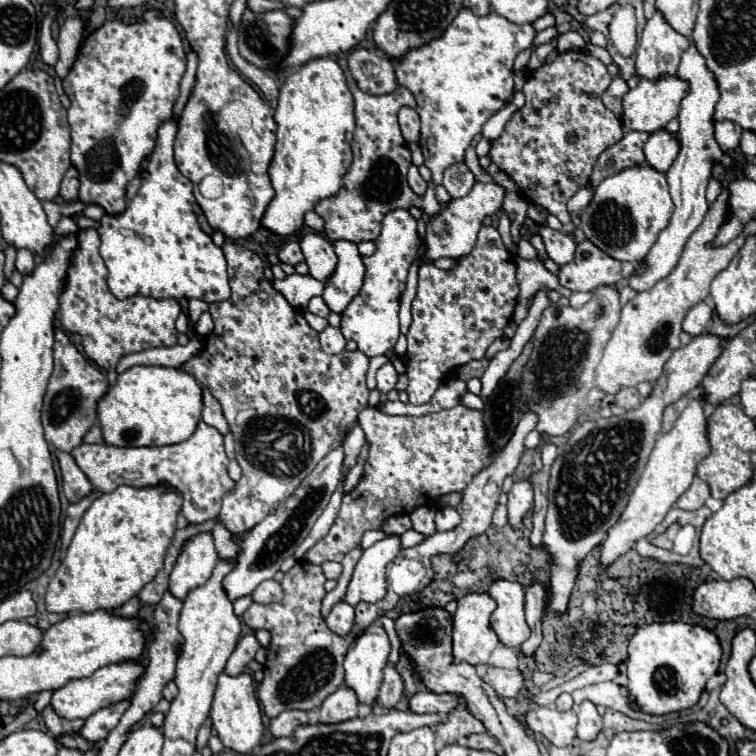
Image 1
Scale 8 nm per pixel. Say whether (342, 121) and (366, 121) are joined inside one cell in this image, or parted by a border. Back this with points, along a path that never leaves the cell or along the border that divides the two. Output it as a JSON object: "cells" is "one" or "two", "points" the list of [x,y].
{"cells":"two","points":[[346,74],[347,85],[349,86],[349,89],[351,90],[351,93],[353,94],[353,97],[355,99],[355,131]]}

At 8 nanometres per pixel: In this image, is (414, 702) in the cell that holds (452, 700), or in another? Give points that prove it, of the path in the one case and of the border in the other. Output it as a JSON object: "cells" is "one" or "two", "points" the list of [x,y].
{"cells":"one","points":[[434,704]]}

